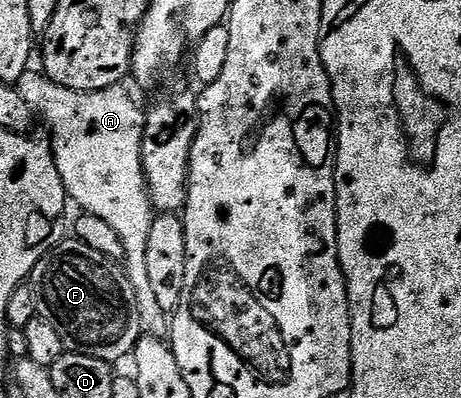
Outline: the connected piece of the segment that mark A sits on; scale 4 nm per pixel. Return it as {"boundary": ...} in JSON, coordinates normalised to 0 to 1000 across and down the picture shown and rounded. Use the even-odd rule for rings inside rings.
{"boundary":[[[74,168],[56,173],[52,188],[43,188],[35,219],[43,239],[52,239],[65,271],[89,302],[93,294],[108,322],[104,344],[113,357],[117,407],[143,470],[145,497],[158,513],[163,505],[178,535],[197,535],[226,550],[226,560],[234,560],[234,570],[243,570],[243,580],[260,590],[271,631],[269,673],[295,731],[310,829],[336,847],[358,849],[364,837],[364,789],[338,756],[338,731],[330,731],[330,709],[321,701],[321,590],[330,590],[338,535],[330,523],[325,480],[317,472],[317,432],[308,417],[308,352],[317,327],[312,274],[291,256],[291,244],[273,226],[271,211],[226,219],[217,229],[156,229],[148,219],[130,219],[98,181]]]}

